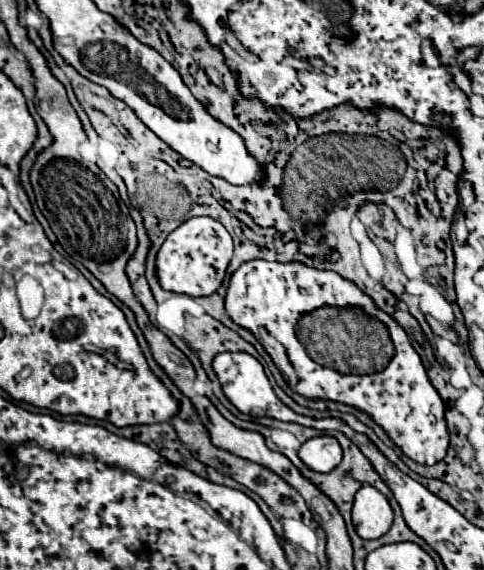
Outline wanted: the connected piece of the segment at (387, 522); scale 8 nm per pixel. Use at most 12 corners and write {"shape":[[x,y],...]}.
{"shape":[[379,490],[355,494],[351,518],[361,538],[391,528],[393,510]]}

